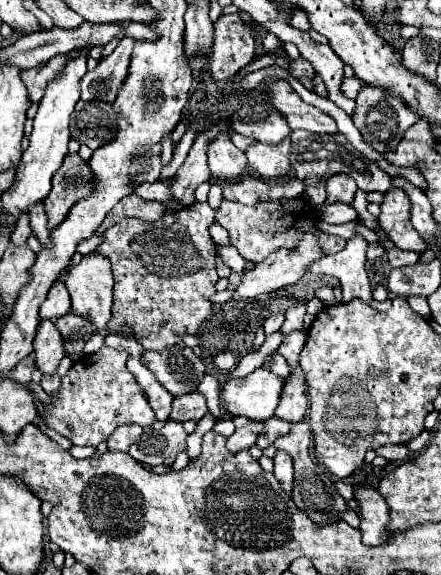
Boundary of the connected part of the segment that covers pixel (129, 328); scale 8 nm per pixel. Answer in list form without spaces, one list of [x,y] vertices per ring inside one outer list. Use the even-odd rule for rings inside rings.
[[[195,203],[189,209],[179,213],[165,213],[159,221],[143,221],[137,217],[127,217],[109,227],[103,235],[103,243],[95,249],[111,261],[115,287],[113,287],[113,315],[107,323],[111,333],[123,333],[127,337],[137,339],[143,349],[163,351],[183,341],[185,335],[197,335],[203,321],[213,311],[213,303],[209,301],[216,292],[215,284],[219,279],[215,243],[207,233],[207,227],[215,223],[215,209],[207,203]]]

